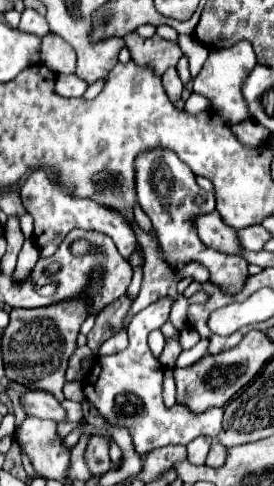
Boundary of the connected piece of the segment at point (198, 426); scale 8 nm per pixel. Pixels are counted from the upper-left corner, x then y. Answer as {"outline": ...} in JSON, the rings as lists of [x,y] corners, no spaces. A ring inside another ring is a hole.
{"outline":[[[162,297],[134,315],[128,327],[128,347],[120,353],[98,357],[82,381],[84,397],[96,409],[98,417],[114,427],[126,427],[132,435],[132,443],[138,455],[146,455],[164,445],[188,445],[200,435],[216,437],[222,425],[222,409],[214,407],[200,417],[192,417],[184,405],[166,409],[162,403],[162,365],[148,347],[148,333],[160,329],[168,321],[170,307],[172,299]]]}

